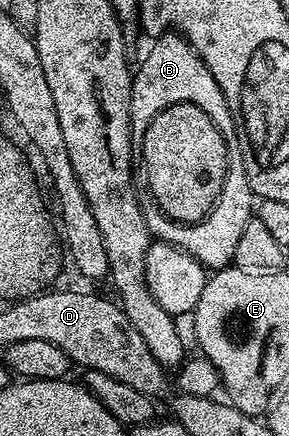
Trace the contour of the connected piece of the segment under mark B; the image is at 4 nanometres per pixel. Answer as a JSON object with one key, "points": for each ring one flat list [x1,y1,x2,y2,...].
{"points":[[169,34,158,39,157,44,145,56,141,65,136,65,129,85,129,141,131,142,131,154,135,158,141,158,143,154,144,132,150,126,157,112,163,111,169,104,181,101,192,101,199,107,201,100,217,100,217,120,214,126,223,136,226,143,228,162,226,166,225,181,222,184,221,196,205,219,182,226,179,223,169,222,165,225,157,221,159,209,152,199,141,200,141,214,145,219,145,225,150,237,158,241,171,244,173,247,193,257,202,268,206,270,220,270,233,264,235,246,239,243,239,237,243,234,243,226,254,219,255,197,247,170,243,166,241,147,237,137,237,127,233,121,231,110,227,106,227,98,223,98,223,90,219,90,219,82,211,78,211,70,197,56,197,52,177,34]]}

